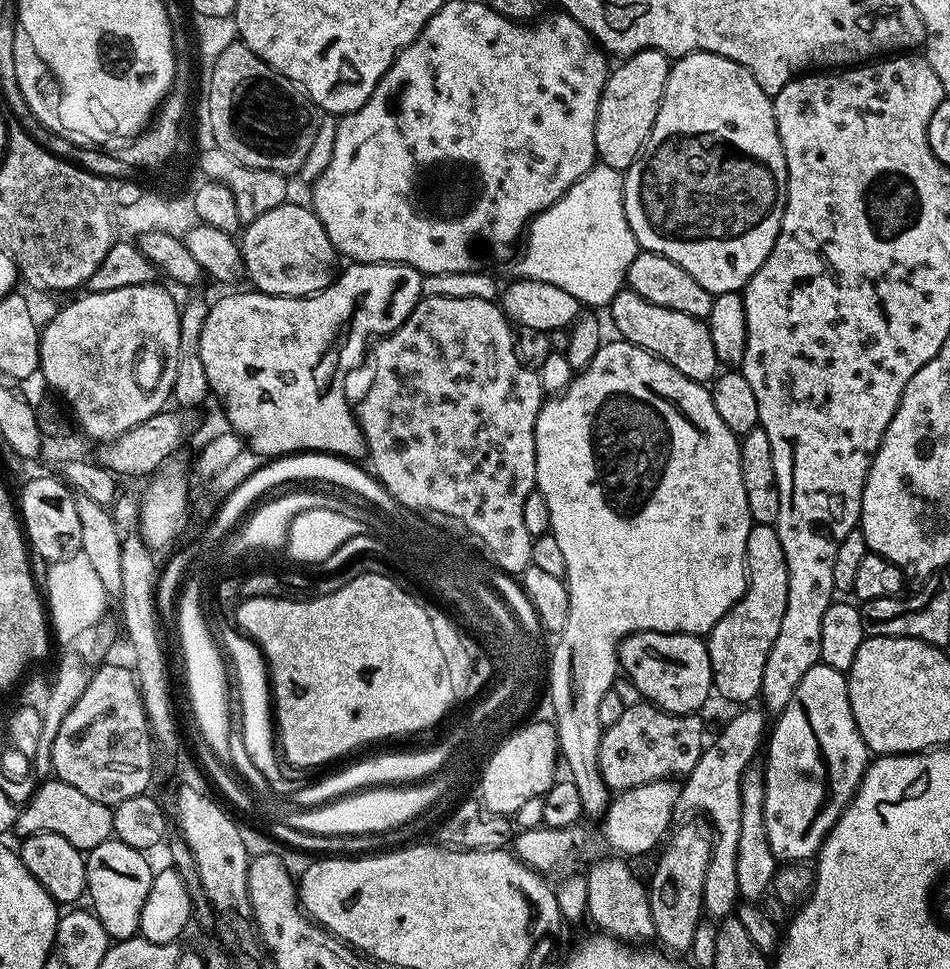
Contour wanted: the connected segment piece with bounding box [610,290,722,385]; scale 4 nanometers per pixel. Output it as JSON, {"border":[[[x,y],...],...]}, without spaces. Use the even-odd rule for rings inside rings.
{"border":[[[622,290],[612,299],[611,312],[615,335],[619,339],[628,340],[634,346],[662,358],[674,366],[678,374],[686,374],[686,378],[707,385],[715,381],[721,371],[722,365],[714,350],[714,338],[710,338],[705,321],[678,310],[666,310],[666,306],[654,306],[654,302],[646,302],[646,298],[631,290]]]}

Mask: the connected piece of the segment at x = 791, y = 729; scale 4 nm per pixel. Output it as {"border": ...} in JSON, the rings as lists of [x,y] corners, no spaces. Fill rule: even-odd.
{"border":[[[823,662],[806,670],[806,678],[798,682],[798,690],[794,690],[790,706],[786,706],[786,710],[775,717],[774,727],[766,740],[766,752],[767,748],[768,761],[763,761],[762,767],[766,790],[764,825],[766,838],[770,840],[770,850],[780,862],[811,861],[819,853],[838,818],[859,792],[860,784],[864,781],[864,771],[870,763],[870,753],[850,710],[847,675]]]}

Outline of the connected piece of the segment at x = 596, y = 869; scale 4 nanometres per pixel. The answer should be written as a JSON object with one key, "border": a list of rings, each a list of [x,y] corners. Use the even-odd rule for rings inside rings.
{"border":[[[608,854],[588,872],[586,879],[586,916],[597,924],[601,933],[616,937],[621,942],[627,940],[652,940],[656,935],[654,922],[650,918],[648,890],[643,879],[632,873],[627,859],[616,854]]]}

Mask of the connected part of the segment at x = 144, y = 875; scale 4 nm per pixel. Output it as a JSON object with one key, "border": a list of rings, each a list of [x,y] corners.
{"border":[[[110,839],[102,842],[98,846],[87,849],[86,852],[86,889],[87,899],[92,899],[90,903],[91,911],[102,922],[106,934],[113,940],[128,940],[137,935],[140,931],[140,919],[142,918],[142,906],[146,906],[146,894],[150,894],[154,867],[148,861],[149,857],[140,852],[134,846],[126,846],[126,842],[118,839]]]}

